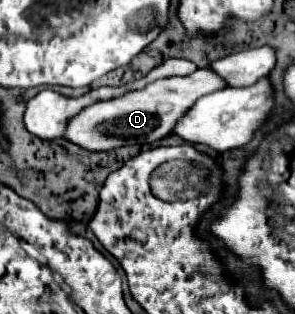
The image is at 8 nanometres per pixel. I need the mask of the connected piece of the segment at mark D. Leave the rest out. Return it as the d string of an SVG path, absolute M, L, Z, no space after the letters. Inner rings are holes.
M202 68L192 72L190 76L174 76L174 78L164 78L148 84L144 90L128 92L120 98L106 100L106 102L96 102L88 108L84 108L78 116L74 116L68 124L68 130L64 134L66 140L86 148L86 150L112 150L118 146L126 144L144 144L144 142L154 142L170 134L180 120L184 112L188 112L190 106L196 104L202 96L222 90L228 84L224 84L224 78L216 74L212 68Z

